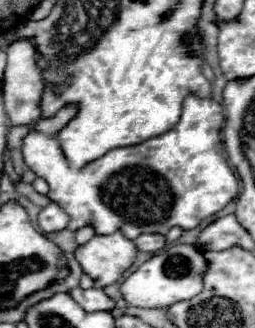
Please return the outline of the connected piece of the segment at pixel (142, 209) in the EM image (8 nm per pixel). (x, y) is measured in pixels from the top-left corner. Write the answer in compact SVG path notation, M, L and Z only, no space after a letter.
M187 95L183 101L183 113L181 121L169 129L167 133L159 137L151 137L143 143L121 147L105 153L103 157L87 163L83 169L73 169L63 149L57 141L59 131L77 115L75 105L67 105L59 109L53 117L41 117L31 127L27 137L23 139L23 159L31 171L35 171L37 177L45 179L49 185L49 199L59 203L67 215L71 217L69 229L77 231L85 225L93 225L97 233L115 233L121 231L129 239L137 239L143 233L167 233L171 227L179 225L181 229L193 229L197 227L205 217L211 217L213 213L221 211L229 201L235 199L239 193L239 181L231 167L227 165L227 159L223 155L221 145L221 123L223 123L223 107L213 99L201 99L195 95Z

